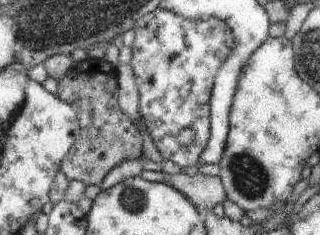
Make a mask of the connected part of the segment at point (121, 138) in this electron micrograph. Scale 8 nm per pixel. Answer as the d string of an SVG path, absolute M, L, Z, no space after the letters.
M87 58L76 63L58 81L57 97L76 109L80 125L79 137L60 167L69 181L77 180L86 186L100 185L116 165L126 159L139 159L143 153L139 130L119 107L118 85L117 71L104 58Z

